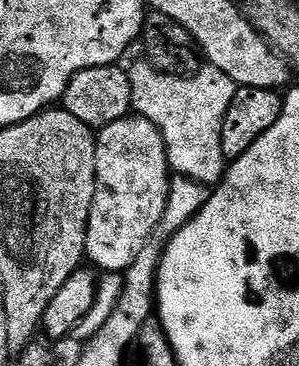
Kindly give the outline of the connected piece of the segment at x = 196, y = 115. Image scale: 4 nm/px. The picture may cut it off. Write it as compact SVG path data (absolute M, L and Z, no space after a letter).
M148 62L128 69L131 82L132 111L150 120L161 132L170 169L178 176L216 186L221 183L227 161L223 154L221 135L223 118L235 98L238 87L223 70L202 66L191 76L168 76Z

